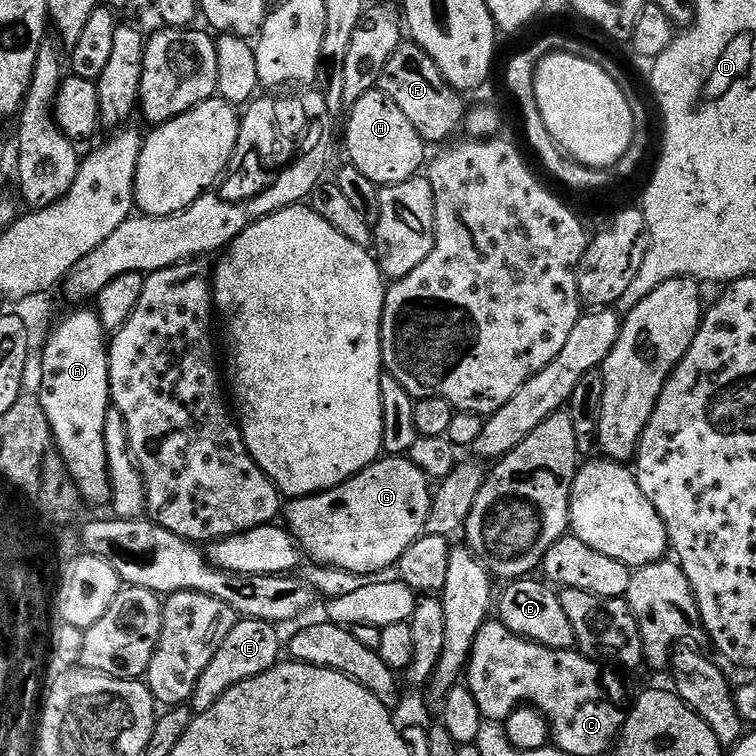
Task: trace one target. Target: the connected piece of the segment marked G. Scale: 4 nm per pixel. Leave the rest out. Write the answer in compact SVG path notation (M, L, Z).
M385 455L337 488L289 499L282 520L313 565L374 575L395 567L409 546L425 535L432 494L428 477L412 460Z

